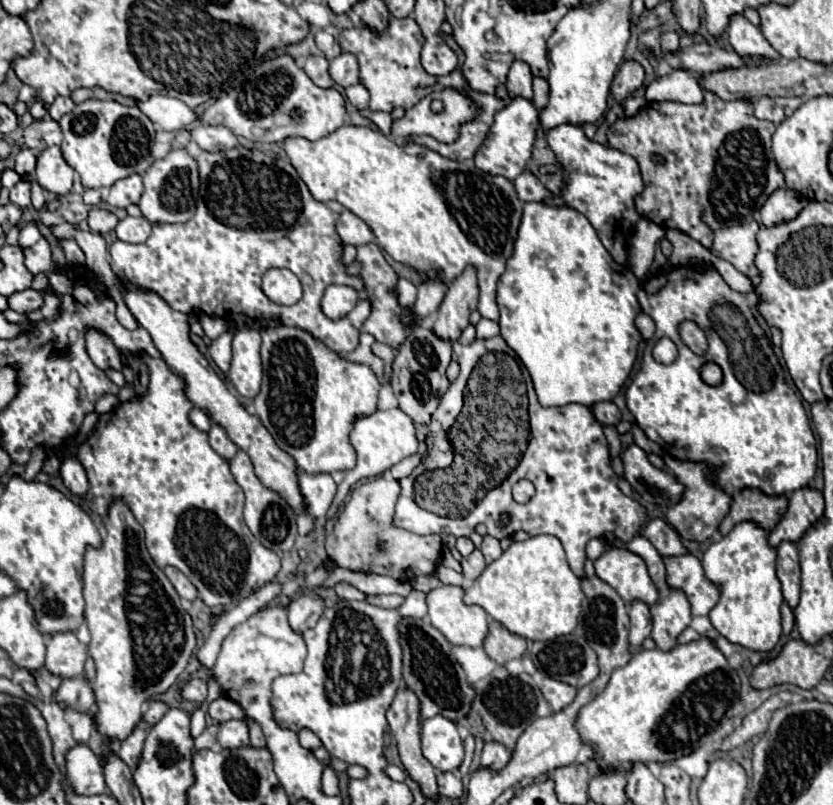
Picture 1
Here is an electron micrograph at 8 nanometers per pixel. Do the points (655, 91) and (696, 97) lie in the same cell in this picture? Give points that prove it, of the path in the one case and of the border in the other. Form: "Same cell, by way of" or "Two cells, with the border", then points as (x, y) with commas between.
Same cell, by way of (678, 85)

